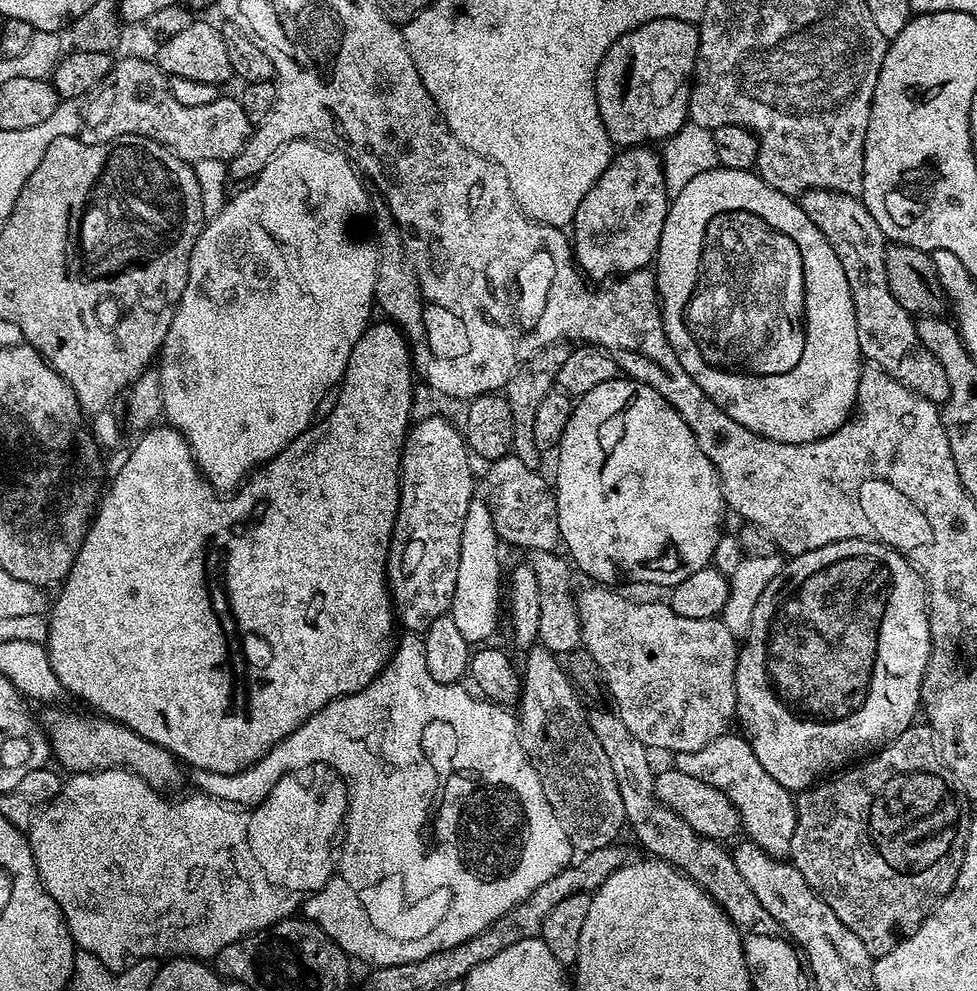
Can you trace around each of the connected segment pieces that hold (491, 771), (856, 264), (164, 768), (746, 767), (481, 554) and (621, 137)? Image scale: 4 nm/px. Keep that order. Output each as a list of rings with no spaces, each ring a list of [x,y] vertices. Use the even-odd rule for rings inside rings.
[[[404,634],[404,637],[397,639],[394,644],[394,651],[392,656],[388,659],[388,664],[375,676],[372,681],[366,685],[360,692],[350,694],[346,700],[348,704],[376,704],[376,716],[371,716],[368,712],[332,712],[336,710],[328,710],[323,713],[322,718],[324,720],[313,718],[308,723],[298,726],[298,730],[294,730],[294,734],[290,734],[282,742],[278,742],[269,750],[262,759],[258,762],[254,762],[250,766],[246,766],[242,770],[238,770],[234,774],[214,774],[213,772],[201,772],[199,770],[191,773],[192,780],[196,783],[195,787],[203,791],[205,796],[213,796],[216,800],[223,800],[224,803],[233,806],[255,806],[261,804],[270,793],[272,793],[272,787],[281,780],[288,772],[295,772],[301,768],[305,768],[307,764],[326,764],[328,767],[336,771],[337,776],[344,782],[344,787],[348,794],[348,802],[346,805],[346,831],[344,836],[344,849],[339,849],[338,859],[334,864],[334,871],[329,876],[327,882],[324,884],[324,889],[321,892],[313,892],[302,905],[303,919],[312,921],[313,924],[319,926],[324,933],[329,936],[338,947],[340,947],[344,953],[348,955],[353,961],[365,960],[368,966],[372,968],[385,968],[386,966],[398,966],[399,964],[405,964],[406,962],[418,962],[422,958],[430,958],[430,954],[438,954],[442,950],[450,950],[454,946],[458,946],[462,942],[466,942],[470,938],[474,938],[474,934],[478,934],[482,930],[486,930],[486,926],[490,926],[490,922],[494,922],[498,918],[502,918],[502,914],[506,914],[506,910],[510,910],[514,906],[518,906],[523,900],[528,897],[531,892],[538,890],[538,886],[542,886],[542,882],[550,882],[550,878],[554,878],[554,874],[558,874],[563,868],[568,867],[574,860],[574,849],[570,838],[566,838],[566,830],[562,830],[562,826],[558,822],[558,818],[554,814],[554,810],[550,810],[550,802],[546,802],[546,794],[542,794],[542,782],[538,782],[538,774],[534,770],[534,766],[526,758],[526,754],[522,750],[520,745],[520,730],[518,727],[518,720],[515,715],[512,716],[507,707],[499,704],[492,703],[491,700],[485,698],[477,698],[471,696],[470,693],[464,689],[463,683],[458,684],[443,684],[442,682],[434,682],[434,678],[430,678],[430,670],[426,670],[426,654],[424,653],[424,637],[420,634]],[[456,720],[468,720],[468,800],[464,800],[464,796],[456,796],[456,780],[460,780],[460,776],[456,776],[456,764],[460,764],[460,752],[456,752],[456,748],[460,748],[460,744],[456,744],[456,732],[460,732],[460,728],[456,728]]]
[[[815,188],[803,193],[798,202],[802,210],[822,230],[822,234],[834,246],[834,254],[838,254],[838,262],[842,262],[842,270],[846,274],[846,282],[850,282],[850,298],[854,302],[854,318],[858,330],[858,346],[861,357],[868,364],[876,364],[894,382],[906,386],[914,394],[926,398],[932,404],[942,406],[946,398],[950,398],[950,380],[946,378],[946,370],[942,370],[942,362],[922,346],[922,338],[918,338],[916,320],[890,294],[890,282],[886,282],[886,266],[884,250],[886,238],[874,222],[874,218],[866,210],[860,196],[842,194],[825,188]]]
[[[48,712],[44,720],[42,716],[51,755],[62,767],[69,768],[69,773],[127,768],[157,790],[168,790],[164,788],[172,788],[179,782],[181,765],[162,746],[142,738],[125,724],[118,724],[99,714],[88,715],[92,716],[79,716],[76,712]]]
[[[725,734],[714,738],[702,750],[675,753],[674,768],[693,778],[701,779],[710,786],[718,787],[737,808],[743,835],[772,856],[787,857],[792,851],[796,802],[793,793],[783,788],[754,758],[754,750],[743,735]]]
[[[473,495],[470,506],[466,510],[466,522],[462,522],[462,546],[458,550],[458,582],[454,582],[454,598],[450,614],[457,624],[462,638],[470,646],[480,646],[496,632],[502,620],[502,572],[500,576],[500,548],[502,541],[494,530],[494,518],[490,514],[490,506],[483,495]]]
[[[662,18],[661,20],[651,20],[618,38],[606,50],[602,62],[596,71],[596,101],[602,122],[606,126],[606,134],[611,138],[613,145],[616,146],[644,146],[649,142],[663,142],[669,136],[678,131],[680,127],[688,120],[688,99],[692,93],[692,82],[696,71],[696,55],[698,54],[698,42],[700,41],[700,29],[691,20],[679,20],[678,18]]]

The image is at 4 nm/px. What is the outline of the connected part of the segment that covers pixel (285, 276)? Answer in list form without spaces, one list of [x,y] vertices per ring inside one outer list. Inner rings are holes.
[[[289,140],[287,144],[281,144],[277,148],[276,155],[270,158],[270,162],[266,162],[264,169],[251,182],[239,189],[239,200],[235,200],[235,204],[219,220],[207,221],[200,231],[198,242],[190,254],[186,290],[182,290],[182,298],[178,302],[176,313],[170,322],[170,330],[164,339],[164,347],[158,357],[158,371],[164,407],[163,419],[184,435],[200,475],[213,488],[235,489],[260,465],[267,464],[279,452],[286,450],[286,446],[290,446],[290,442],[294,442],[298,434],[312,427],[318,402],[329,396],[344,379],[346,362],[350,362],[350,350],[354,342],[362,338],[373,319],[380,253],[370,232],[368,237],[368,232],[364,229],[364,215],[369,215],[369,212],[369,189],[356,165],[343,151],[329,148],[327,144],[318,144],[315,140]]]

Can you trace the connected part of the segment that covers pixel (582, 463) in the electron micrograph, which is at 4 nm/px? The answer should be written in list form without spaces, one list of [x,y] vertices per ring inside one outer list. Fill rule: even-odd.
[[[617,378],[610,382],[602,382],[602,386],[594,386],[594,390],[590,390],[573,403],[570,422],[566,422],[566,434],[562,434],[558,445],[559,452],[560,457],[556,460],[556,484],[554,480],[558,530],[563,547],[568,547],[567,555],[571,563],[577,569],[580,567],[592,579],[589,581],[612,586],[615,585],[615,580],[624,579],[637,580],[640,584],[671,586],[711,565],[714,546],[718,546],[718,538],[722,534],[720,523],[724,520],[724,512],[726,513],[724,491],[720,489],[720,476],[716,473],[712,460],[706,458],[706,454],[702,454],[702,446],[698,446],[694,434],[690,434],[690,426],[682,422],[678,410],[674,410],[674,406],[670,406],[670,402],[666,402],[666,398],[658,394],[658,390],[654,390],[649,384],[627,378]]]

